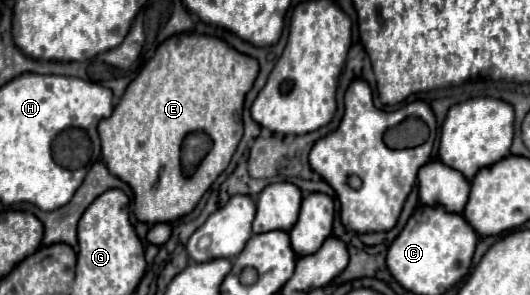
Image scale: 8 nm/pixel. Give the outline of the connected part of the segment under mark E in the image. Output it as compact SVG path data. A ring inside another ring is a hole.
M178 34L178 38L168 38L164 44L160 44L156 48L154 56L144 64L142 72L126 88L126 92L124 92L122 100L118 102L118 106L114 108L112 116L110 118L104 118L98 124L98 134L100 134L100 140L102 140L102 160L104 160L106 168L110 170L110 174L114 174L116 178L120 178L122 182L126 182L132 188L132 192L134 192L134 216L140 222L146 222L146 224L172 222L172 220L176 220L180 216L190 214L196 208L196 204L200 202L200 198L204 196L204 192L212 186L212 182L226 170L226 166L230 164L230 158L232 158L232 154L234 154L234 150L236 150L236 146L238 146L238 142L242 138L242 106L244 106L246 92L252 88L252 84L256 80L256 74L258 74L258 62L254 58L236 52L224 40L218 40L218 38L212 38L212 36L204 36L204 34ZM194 130L206 132L212 138L212 150L208 152L208 156L202 160L202 164L194 172L194 178L182 178L182 170L180 170L180 144L182 144L184 136L190 134L190 132L194 132Z

